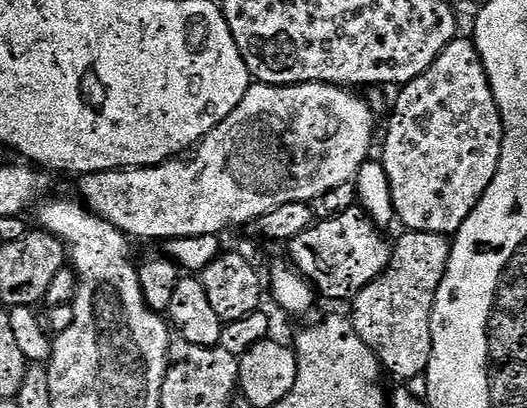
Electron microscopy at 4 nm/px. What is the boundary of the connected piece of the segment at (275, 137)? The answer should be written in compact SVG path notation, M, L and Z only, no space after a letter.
M257 83L239 101L237 108L215 129L211 129L192 148L190 159L170 157L158 167L135 167L119 171L95 171L92 175L80 176L81 195L84 206L99 219L105 219L113 227L118 227L127 237L137 239L178 239L179 237L199 237L200 235L220 236L224 227L237 227L240 223L260 220L263 213L288 203L312 204L315 197L328 191L344 188L357 174L358 169L370 158L369 146L373 143L373 111L352 90L331 83L295 83L287 87L270 87L268 83Z

